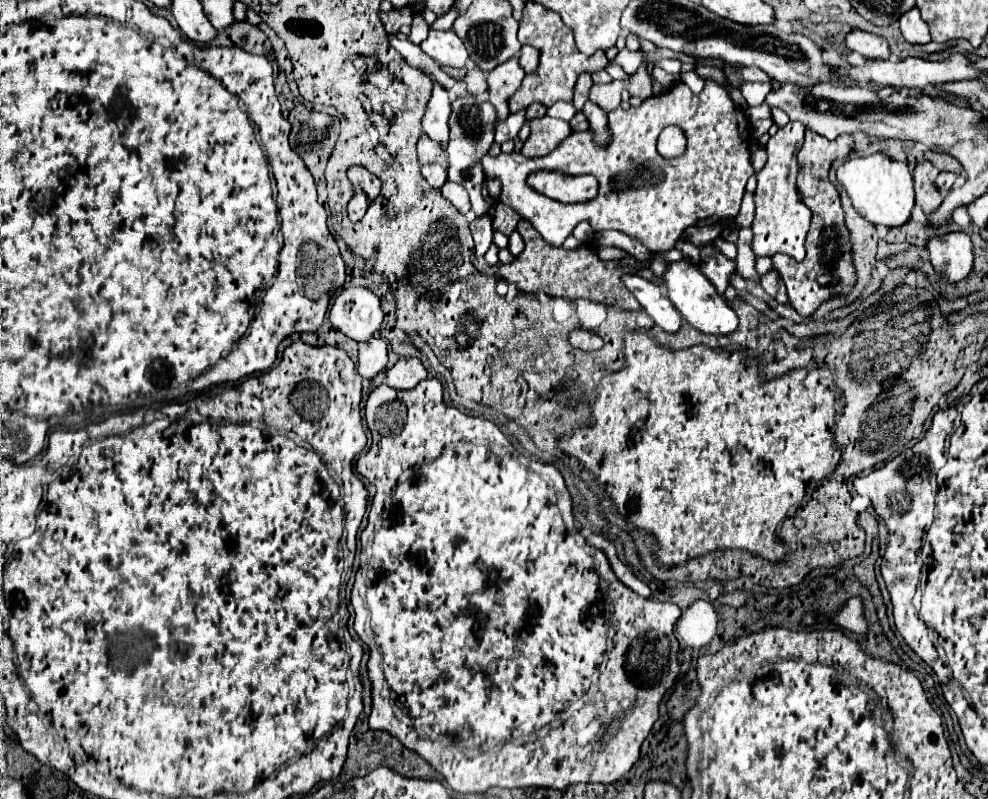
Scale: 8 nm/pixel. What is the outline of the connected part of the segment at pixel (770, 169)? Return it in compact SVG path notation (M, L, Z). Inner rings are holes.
M788 122L786 126L779 128L765 145L768 160L760 171L755 171L757 177L757 188L754 192L755 216L751 225L754 232L752 238L754 256L772 256L780 252L800 262L806 254L804 238L810 228L810 210L806 210L796 192L796 172L798 172L796 152L802 142L804 126L800 122ZM780 148L784 148L784 154L780 152ZM773 154L776 154L776 160Z

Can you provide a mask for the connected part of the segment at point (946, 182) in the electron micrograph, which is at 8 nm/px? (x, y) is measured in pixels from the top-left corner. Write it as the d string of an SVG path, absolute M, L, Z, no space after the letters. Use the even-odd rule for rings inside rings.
M940 172L940 174L936 176L936 186L938 186L938 190L948 192L948 190L952 188L954 180L956 180L956 174L954 174L954 172Z

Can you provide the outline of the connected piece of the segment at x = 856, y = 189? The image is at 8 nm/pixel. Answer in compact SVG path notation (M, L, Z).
M874 152L864 158L848 158L836 170L838 182L844 186L852 206L872 224L882 224L886 228L902 226L908 222L914 206L914 184L906 162L892 160L884 152Z

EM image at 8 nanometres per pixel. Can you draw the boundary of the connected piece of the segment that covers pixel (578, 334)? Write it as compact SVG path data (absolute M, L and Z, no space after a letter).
M574 330L570 334L570 344L574 348L580 348L580 350L598 350L598 348L602 348L602 340L594 332L588 332L588 330Z

